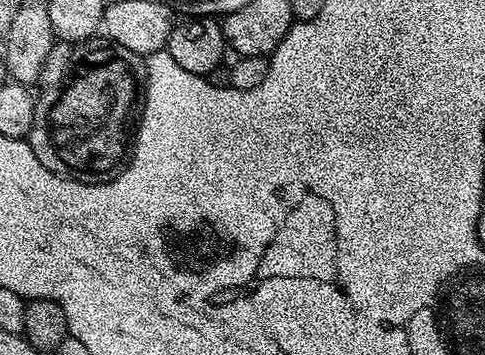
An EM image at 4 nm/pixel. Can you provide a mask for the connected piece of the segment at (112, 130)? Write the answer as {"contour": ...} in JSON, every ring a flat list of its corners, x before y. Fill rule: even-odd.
{"contour":[[83,44,75,48,72,52,71,62,68,64,67,70,62,74,60,83,55,87,44,89,38,95,35,104,35,119,33,120,29,141,33,152,37,156,37,160,41,160,41,164,45,164,45,168,49,168,49,172,57,172,61,176,72,178,78,182,107,182,110,178,115,178,127,167,129,155,135,141,137,123,143,108,143,93,147,91,147,63,144,55,137,52,129,52,129,48,121,48,114,44,102,44,103,46,91,45,95,44]]}

